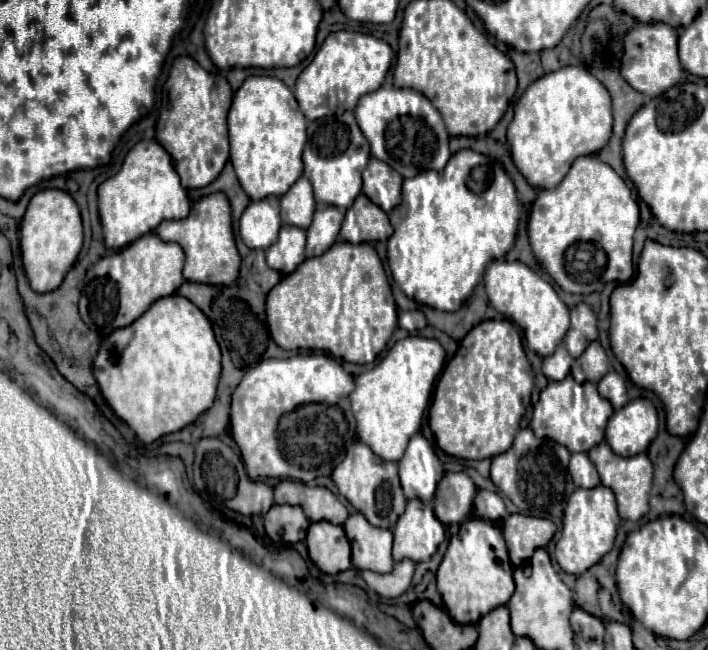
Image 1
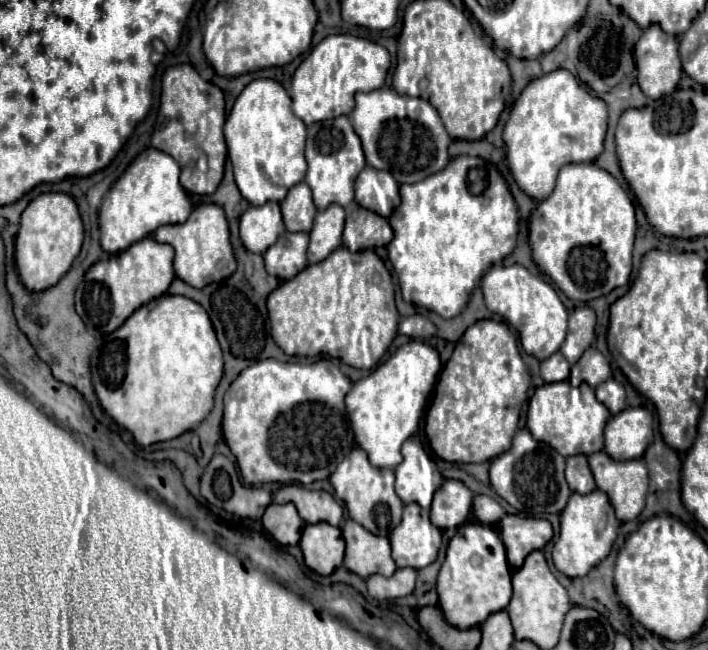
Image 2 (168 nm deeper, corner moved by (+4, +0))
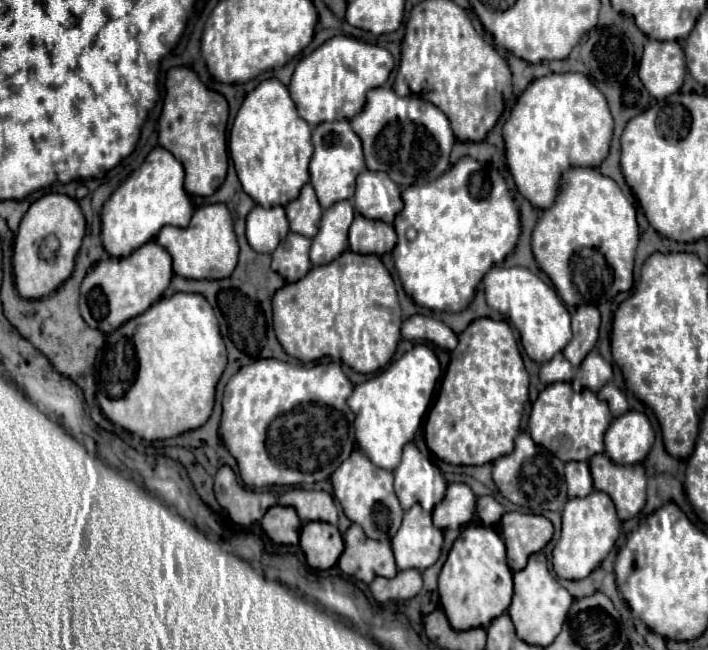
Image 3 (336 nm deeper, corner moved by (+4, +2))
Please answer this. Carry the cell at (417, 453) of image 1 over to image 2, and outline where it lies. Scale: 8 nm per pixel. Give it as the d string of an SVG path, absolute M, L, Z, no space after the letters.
M409 438L402 445L404 461L395 469L395 491L404 503L418 503L428 509L434 491L444 478L435 461L425 451L420 441Z

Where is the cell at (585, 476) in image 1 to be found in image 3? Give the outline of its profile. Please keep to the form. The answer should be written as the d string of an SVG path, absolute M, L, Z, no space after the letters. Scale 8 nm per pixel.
M586 461L566 463L566 483L570 497L584 497L592 491L592 475Z

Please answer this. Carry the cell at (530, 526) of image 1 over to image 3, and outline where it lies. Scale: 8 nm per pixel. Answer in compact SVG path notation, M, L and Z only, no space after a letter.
M506 513L502 517L502 539L506 543L506 557L512 571L526 567L532 553L542 551L554 535L552 523L542 515Z

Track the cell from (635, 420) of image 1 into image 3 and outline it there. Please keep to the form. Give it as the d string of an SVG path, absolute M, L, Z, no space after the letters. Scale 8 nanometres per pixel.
M628 411L612 421L604 443L614 463L642 463L654 443L654 431L644 413Z

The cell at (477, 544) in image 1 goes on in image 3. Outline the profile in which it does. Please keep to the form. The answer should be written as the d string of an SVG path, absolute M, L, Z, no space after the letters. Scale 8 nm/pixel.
M468 525L456 539L440 571L438 593L442 609L456 631L488 627L496 615L506 613L512 601L512 571L506 565L504 543L490 527Z

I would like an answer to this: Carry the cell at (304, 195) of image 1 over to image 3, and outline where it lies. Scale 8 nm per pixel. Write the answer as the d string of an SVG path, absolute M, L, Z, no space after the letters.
M306 183L302 187L302 193L298 199L294 199L286 205L286 215L290 221L290 231L300 233L304 237L316 235L320 215L322 215L322 207L320 207L316 193L314 193L310 183Z

